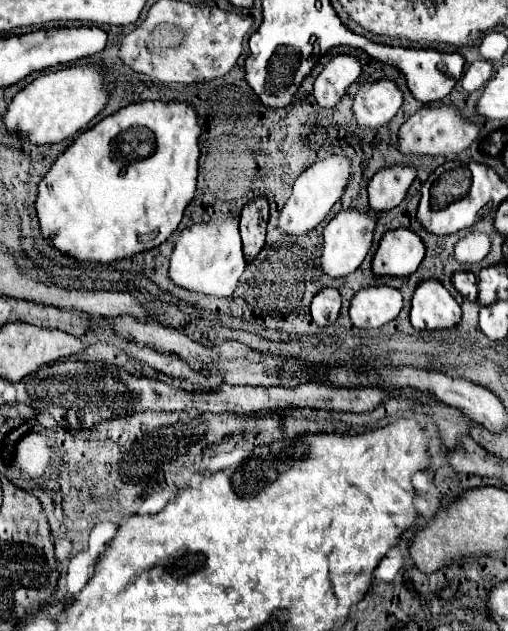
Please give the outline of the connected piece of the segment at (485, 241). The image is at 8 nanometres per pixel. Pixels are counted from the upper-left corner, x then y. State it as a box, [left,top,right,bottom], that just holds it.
[455,231,491,263]

